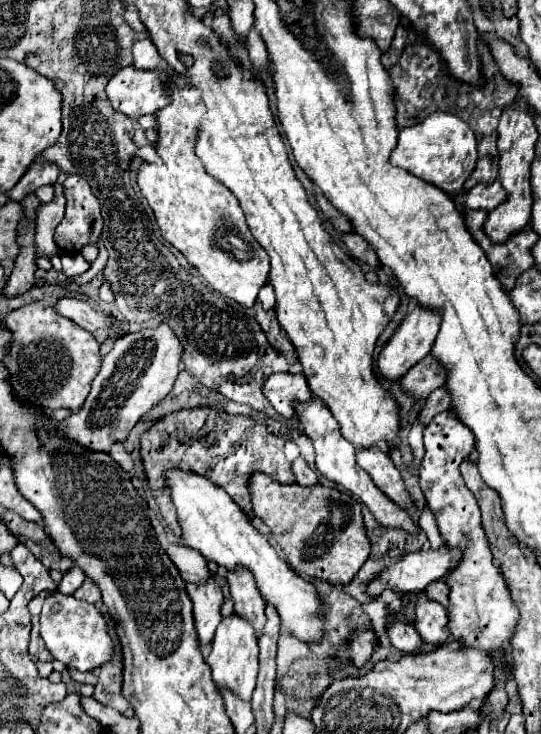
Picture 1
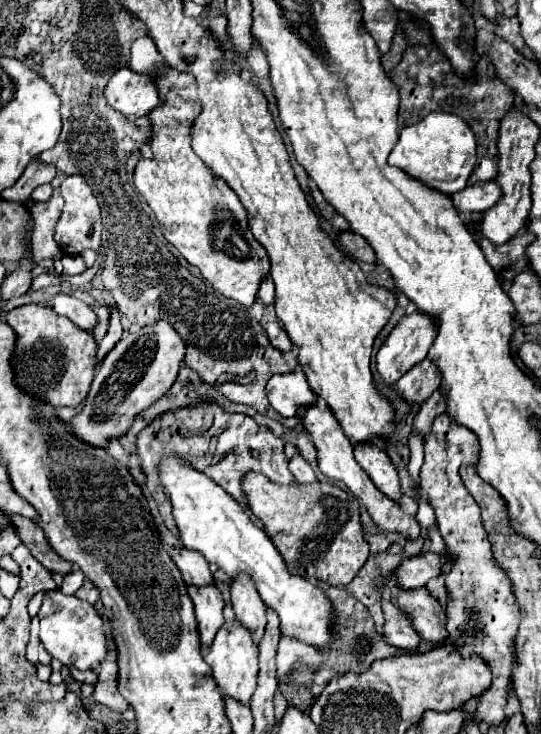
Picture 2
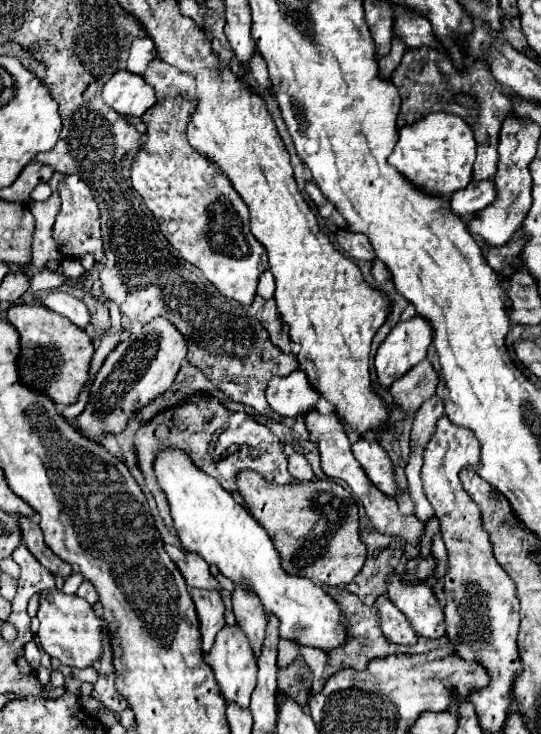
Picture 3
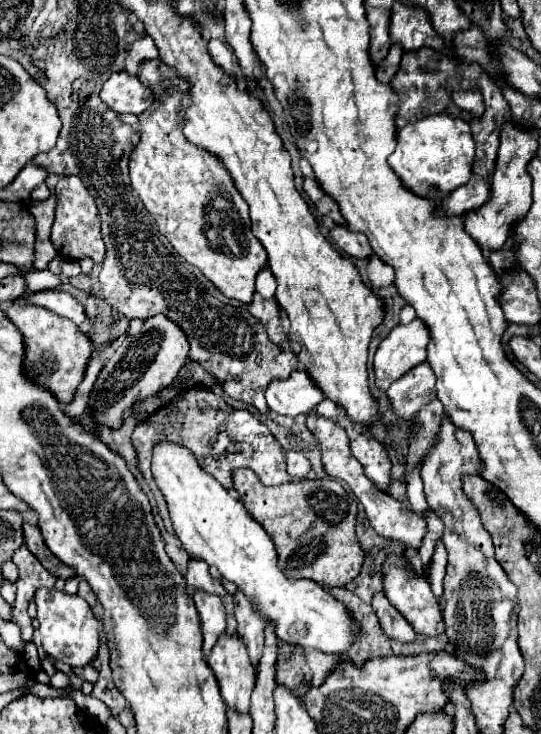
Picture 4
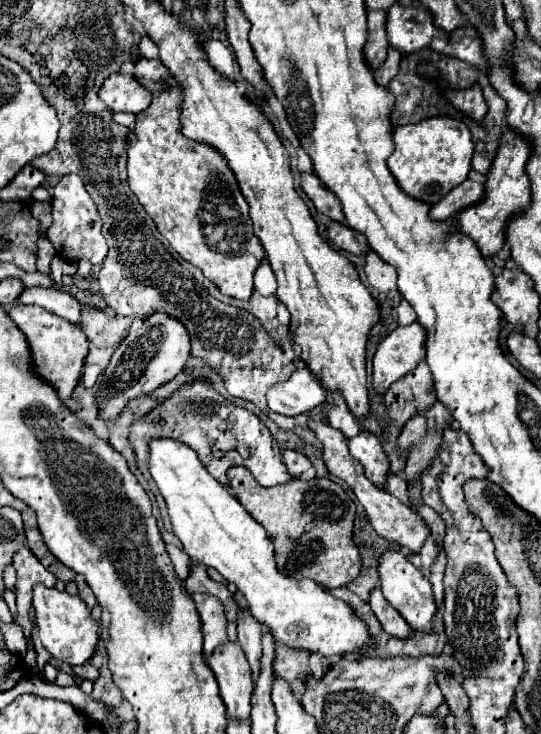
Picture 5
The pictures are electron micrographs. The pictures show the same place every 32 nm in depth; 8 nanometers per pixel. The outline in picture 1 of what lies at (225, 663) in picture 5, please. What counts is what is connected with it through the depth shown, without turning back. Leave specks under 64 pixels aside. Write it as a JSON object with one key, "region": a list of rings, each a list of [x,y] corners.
{"region":[[[232,614],[230,618],[224,618],[220,628],[216,630],[216,636],[214,636],[214,642],[212,642],[212,650],[206,656],[206,664],[212,668],[214,682],[220,688],[226,688],[234,696],[238,696],[240,700],[248,702],[252,698],[254,688],[256,688],[258,656],[258,638],[252,632],[252,626],[248,622],[244,622],[242,618],[238,618],[236,614]]]}

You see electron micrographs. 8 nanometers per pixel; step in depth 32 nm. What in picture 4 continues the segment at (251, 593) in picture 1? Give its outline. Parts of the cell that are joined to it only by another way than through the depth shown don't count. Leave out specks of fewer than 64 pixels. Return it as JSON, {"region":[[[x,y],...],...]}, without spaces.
{"region":[[[236,590],[234,594],[234,614],[238,620],[238,636],[240,640],[244,640],[244,646],[248,648],[248,656],[252,660],[254,670],[258,668],[258,660],[260,660],[260,652],[262,652],[262,644],[264,644],[264,620],[252,610],[252,604],[248,602],[248,598]]]}

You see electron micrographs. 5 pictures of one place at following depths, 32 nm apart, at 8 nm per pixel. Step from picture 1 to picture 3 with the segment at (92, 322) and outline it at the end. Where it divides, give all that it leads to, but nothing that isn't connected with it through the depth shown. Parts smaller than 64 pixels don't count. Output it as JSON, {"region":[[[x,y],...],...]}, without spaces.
{"region":[[[58,290],[58,292],[52,292],[52,294],[48,294],[48,296],[40,296],[38,302],[40,302],[42,306],[50,308],[52,312],[56,312],[56,314],[72,320],[72,322],[74,322],[76,326],[80,326],[80,328],[90,322],[90,312],[88,312],[88,308],[86,308],[78,298],[74,298],[74,296],[66,294],[66,292],[60,292],[60,290]]]}

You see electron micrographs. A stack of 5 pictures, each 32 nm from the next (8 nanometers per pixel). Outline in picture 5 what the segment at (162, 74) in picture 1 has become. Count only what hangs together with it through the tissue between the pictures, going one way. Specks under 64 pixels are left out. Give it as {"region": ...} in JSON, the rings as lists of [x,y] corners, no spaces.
{"region":[[[110,74],[100,92],[100,100],[112,110],[112,112],[142,112],[148,108],[152,96],[150,92],[134,80],[134,76],[124,76],[124,74]]]}

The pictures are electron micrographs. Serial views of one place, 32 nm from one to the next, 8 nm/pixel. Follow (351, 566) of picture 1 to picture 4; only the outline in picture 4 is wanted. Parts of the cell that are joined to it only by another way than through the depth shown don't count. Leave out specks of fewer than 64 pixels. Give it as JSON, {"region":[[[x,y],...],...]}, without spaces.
{"region":[[[248,468],[232,472],[240,502],[272,538],[280,570],[292,578],[310,578],[322,586],[350,584],[362,568],[364,552],[356,540],[356,500],[336,480],[292,480],[280,486],[264,486]]]}

